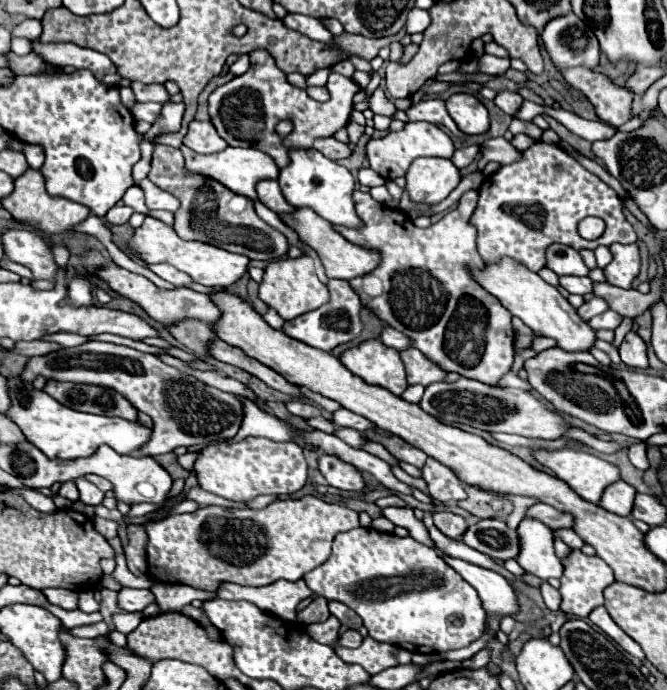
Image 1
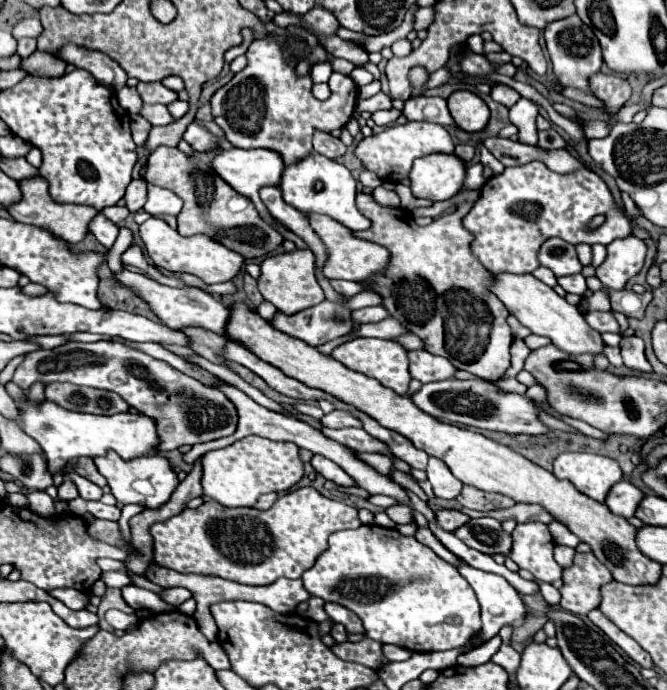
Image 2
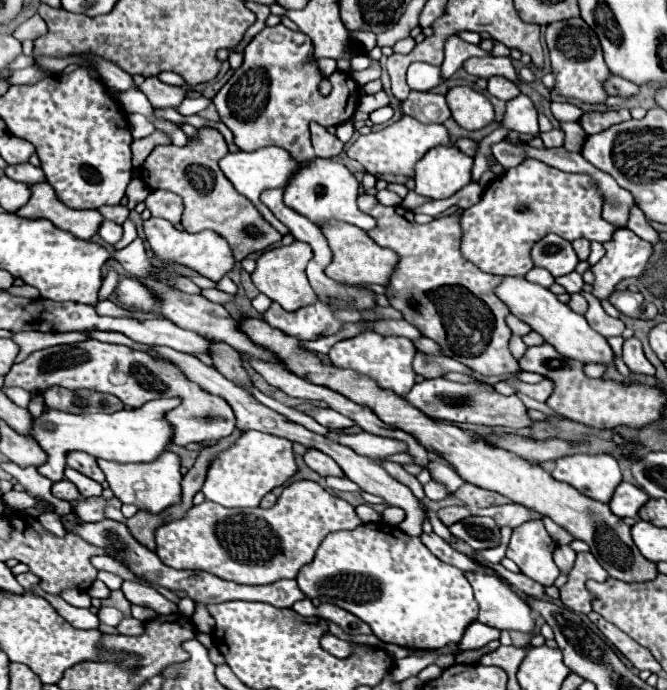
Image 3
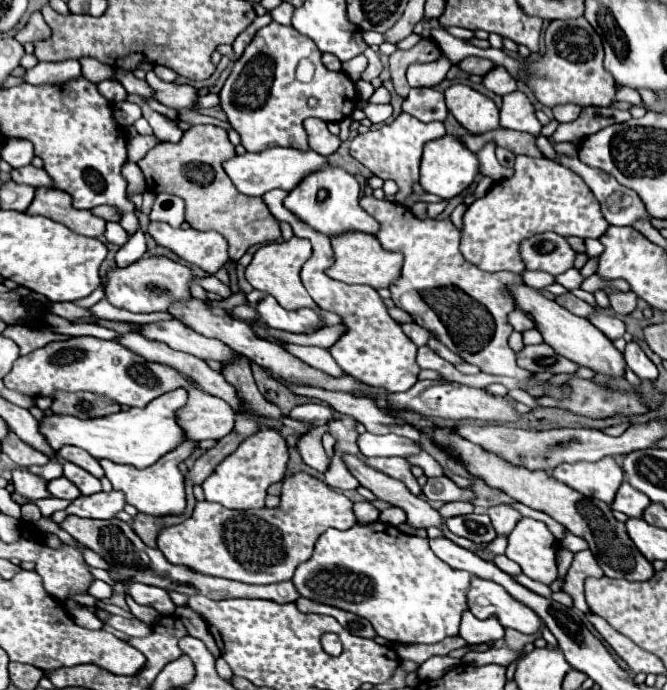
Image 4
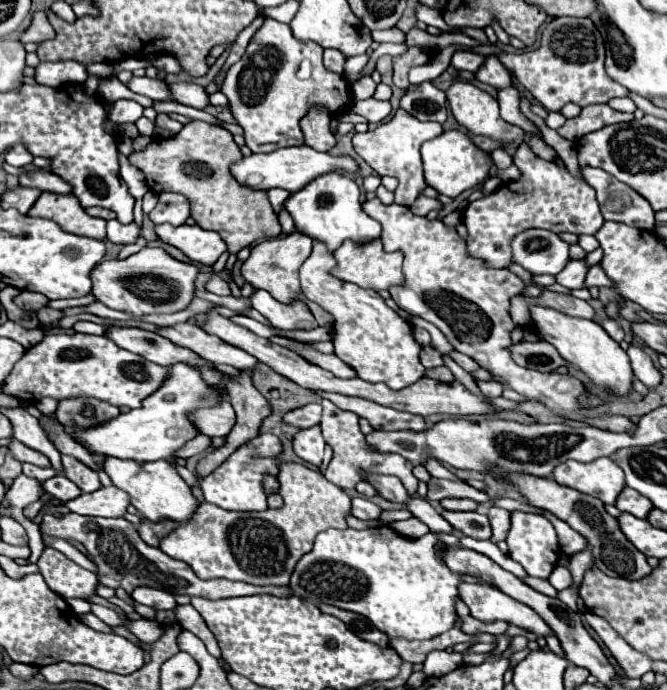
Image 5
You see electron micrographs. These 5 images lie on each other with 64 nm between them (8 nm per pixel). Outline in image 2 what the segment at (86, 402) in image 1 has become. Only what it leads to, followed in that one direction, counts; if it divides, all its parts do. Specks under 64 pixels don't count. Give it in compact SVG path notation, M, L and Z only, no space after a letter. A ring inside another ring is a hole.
M48 384L46 386L46 398L66 410L74 412L88 412L88 414L116 414L122 410L128 410L128 404L114 394L106 390L96 388L82 388L72 384Z

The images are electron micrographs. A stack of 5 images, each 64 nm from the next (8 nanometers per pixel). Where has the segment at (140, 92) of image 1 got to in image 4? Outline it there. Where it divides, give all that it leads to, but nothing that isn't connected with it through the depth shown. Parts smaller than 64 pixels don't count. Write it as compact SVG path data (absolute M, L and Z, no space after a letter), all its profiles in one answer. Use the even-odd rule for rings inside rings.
M152 70L146 72L146 82L154 88L156 100L168 108L182 110L182 108L196 108L198 90L190 84L168 84L162 82Z

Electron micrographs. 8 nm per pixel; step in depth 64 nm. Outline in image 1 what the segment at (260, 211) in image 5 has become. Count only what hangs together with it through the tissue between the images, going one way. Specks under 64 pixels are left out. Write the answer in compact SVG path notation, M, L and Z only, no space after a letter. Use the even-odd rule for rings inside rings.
M158 144L154 148L148 180L154 182L156 186L160 186L162 190L178 196L178 200L182 202L180 210L174 214L176 216L174 230L178 232L180 238L204 240L204 242L216 244L228 252L244 254L252 260L272 262L272 260L278 260L280 256L286 256L286 252L288 252L286 236L282 232L274 230L272 226L268 226L262 218L258 218L258 214L254 210L254 202L244 196L234 194L232 190L228 190L224 184L220 184L216 180L210 180L202 174L188 172L188 168L184 166L182 152L178 148L170 148L170 146L162 146L162 144Z

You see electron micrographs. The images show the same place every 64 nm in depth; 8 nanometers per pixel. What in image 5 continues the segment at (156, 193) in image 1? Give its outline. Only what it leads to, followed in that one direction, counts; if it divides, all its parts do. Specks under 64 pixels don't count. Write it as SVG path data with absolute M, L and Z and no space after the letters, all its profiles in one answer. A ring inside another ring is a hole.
M162 192L158 194L158 204L152 210L150 220L154 224L170 222L170 224L184 224L190 218L190 202L182 194L176 192Z

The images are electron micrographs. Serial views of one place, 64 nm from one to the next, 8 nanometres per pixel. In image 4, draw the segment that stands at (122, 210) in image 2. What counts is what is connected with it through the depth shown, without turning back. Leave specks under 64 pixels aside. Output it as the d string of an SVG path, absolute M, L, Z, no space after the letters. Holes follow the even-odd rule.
M96 206L90 210L94 216L100 216L104 220L112 220L112 222L118 222L120 220L120 214L116 212L116 208L110 208L110 206Z

